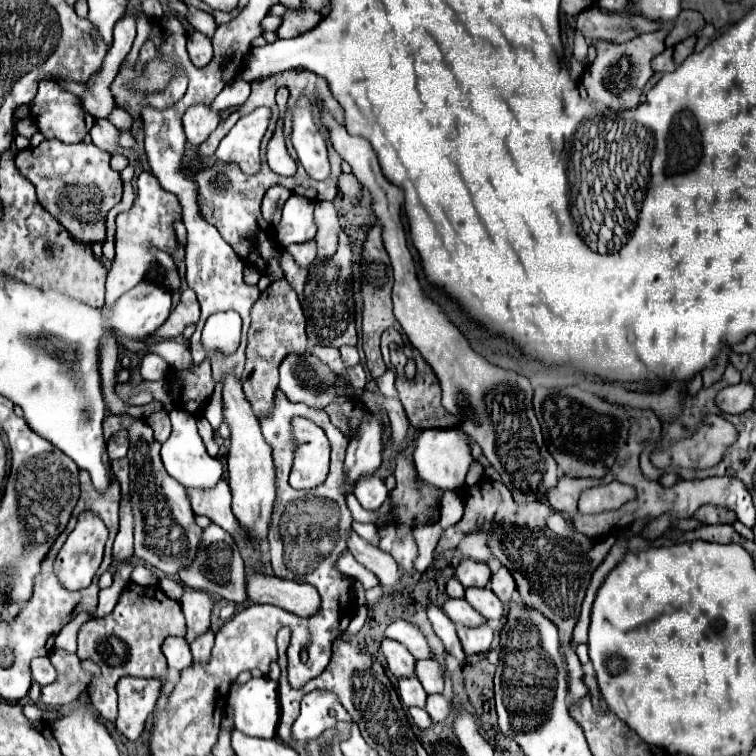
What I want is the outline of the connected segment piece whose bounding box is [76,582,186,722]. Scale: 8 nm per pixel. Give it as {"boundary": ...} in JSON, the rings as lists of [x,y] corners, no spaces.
{"boundary":[[[128,582],[120,600],[110,616],[92,618],[82,624],[78,632],[78,658],[90,658],[102,668],[102,676],[88,684],[88,696],[98,714],[114,722],[116,720],[116,682],[122,676],[142,676],[142,678],[168,678],[166,658],[160,650],[166,636],[184,636],[186,622],[180,602],[168,598],[158,586],[142,588]]]}

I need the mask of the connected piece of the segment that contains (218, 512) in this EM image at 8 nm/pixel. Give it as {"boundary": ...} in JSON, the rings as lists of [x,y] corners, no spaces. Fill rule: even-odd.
{"boundary":[[[220,480],[210,490],[188,488],[188,498],[190,498],[190,504],[192,504],[196,514],[208,516],[214,524],[222,526],[234,538],[238,538],[238,534],[240,536],[246,534],[246,530],[240,526],[240,522],[232,514],[232,508],[230,508],[232,496],[230,496],[230,488],[228,488],[228,484],[224,480]]]}

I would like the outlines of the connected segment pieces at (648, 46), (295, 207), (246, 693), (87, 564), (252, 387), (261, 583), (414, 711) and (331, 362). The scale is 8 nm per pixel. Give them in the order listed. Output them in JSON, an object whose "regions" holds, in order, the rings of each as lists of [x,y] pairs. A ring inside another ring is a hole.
{"regions":[[[[656,30],[656,32],[640,34],[638,38],[634,38],[632,42],[626,42],[626,44],[612,44],[612,42],[598,40],[594,44],[598,56],[582,76],[582,78],[586,78],[588,98],[592,98],[596,102],[604,102],[612,110],[636,108],[640,104],[644,84],[654,74],[654,70],[650,68],[650,62],[654,56],[658,56],[664,50],[666,36],[668,36],[668,30]]],[[[292,194],[284,204],[280,224],[276,226],[276,238],[282,246],[310,242],[316,236],[314,224],[314,200]]],[[[259,677],[242,684],[238,690],[230,692],[230,704],[234,708],[234,728],[242,734],[256,738],[272,738],[276,736],[276,726],[280,720],[278,692],[276,682],[268,677]]],[[[85,511],[78,516],[76,528],[70,532],[66,544],[62,546],[58,558],[54,560],[54,574],[58,582],[66,590],[82,590],[90,586],[104,554],[105,544],[108,540],[109,531],[103,521],[91,511]]],[[[276,280],[264,290],[252,308],[252,324],[248,330],[246,366],[242,372],[242,390],[256,418],[270,416],[274,392],[278,388],[278,366],[288,354],[306,352],[306,318],[296,292],[286,280]]],[[[252,574],[246,580],[246,590],[252,602],[274,604],[300,618],[316,614],[320,606],[318,590],[314,590],[314,586],[298,584],[294,580],[280,580],[276,576]]],[[[410,708],[410,716],[412,716],[414,724],[416,724],[420,730],[426,730],[426,728],[432,726],[432,720],[430,720],[428,712],[422,710],[422,708]]],[[[314,346],[314,348],[310,348],[310,354],[314,354],[314,356],[320,358],[326,366],[330,366],[332,372],[336,372],[336,374],[342,374],[342,372],[344,372],[344,366],[342,366],[342,360],[340,360],[340,352],[338,352],[336,348]]]]}

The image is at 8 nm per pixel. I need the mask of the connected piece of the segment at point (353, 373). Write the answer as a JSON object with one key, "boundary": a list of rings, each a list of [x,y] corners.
{"boundary":[[[358,364],[350,370],[350,384],[358,390],[364,390],[364,384],[366,384],[366,374],[364,374],[364,368]]]}

